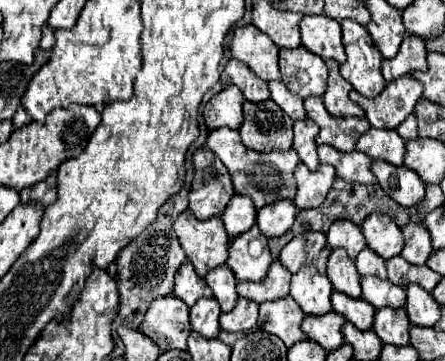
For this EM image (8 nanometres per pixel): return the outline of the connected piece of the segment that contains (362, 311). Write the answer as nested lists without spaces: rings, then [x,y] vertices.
[[[334,291],[332,293],[332,309],[336,313],[344,315],[358,329],[370,329],[372,327],[374,307],[370,303],[366,303],[364,299],[350,299],[348,295]]]

